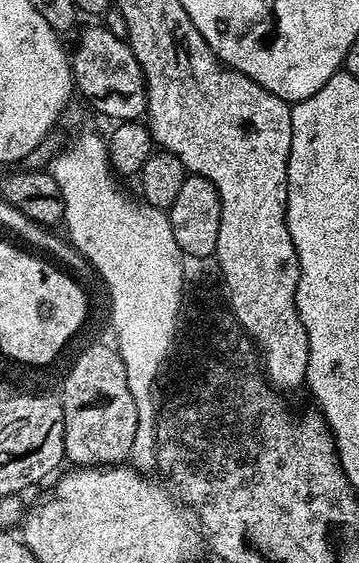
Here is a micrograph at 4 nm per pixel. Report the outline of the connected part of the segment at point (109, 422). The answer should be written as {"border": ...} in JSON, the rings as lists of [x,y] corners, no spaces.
{"border":[[[95,343],[72,365],[59,398],[63,405],[65,456],[74,466],[96,467],[122,464],[139,431],[139,407],[127,384],[126,366],[114,346]]]}

